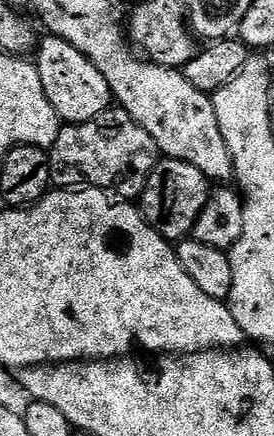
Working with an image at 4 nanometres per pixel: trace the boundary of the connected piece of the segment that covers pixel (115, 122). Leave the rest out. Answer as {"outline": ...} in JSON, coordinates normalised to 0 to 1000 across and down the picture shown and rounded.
{"outline":[[[431,243],[354,261],[354,271],[325,280],[234,282],[208,307],[208,326],[179,342],[186,417],[204,433],[361,431],[467,463],[518,452],[544,399],[558,399],[584,365],[573,326]]]}

